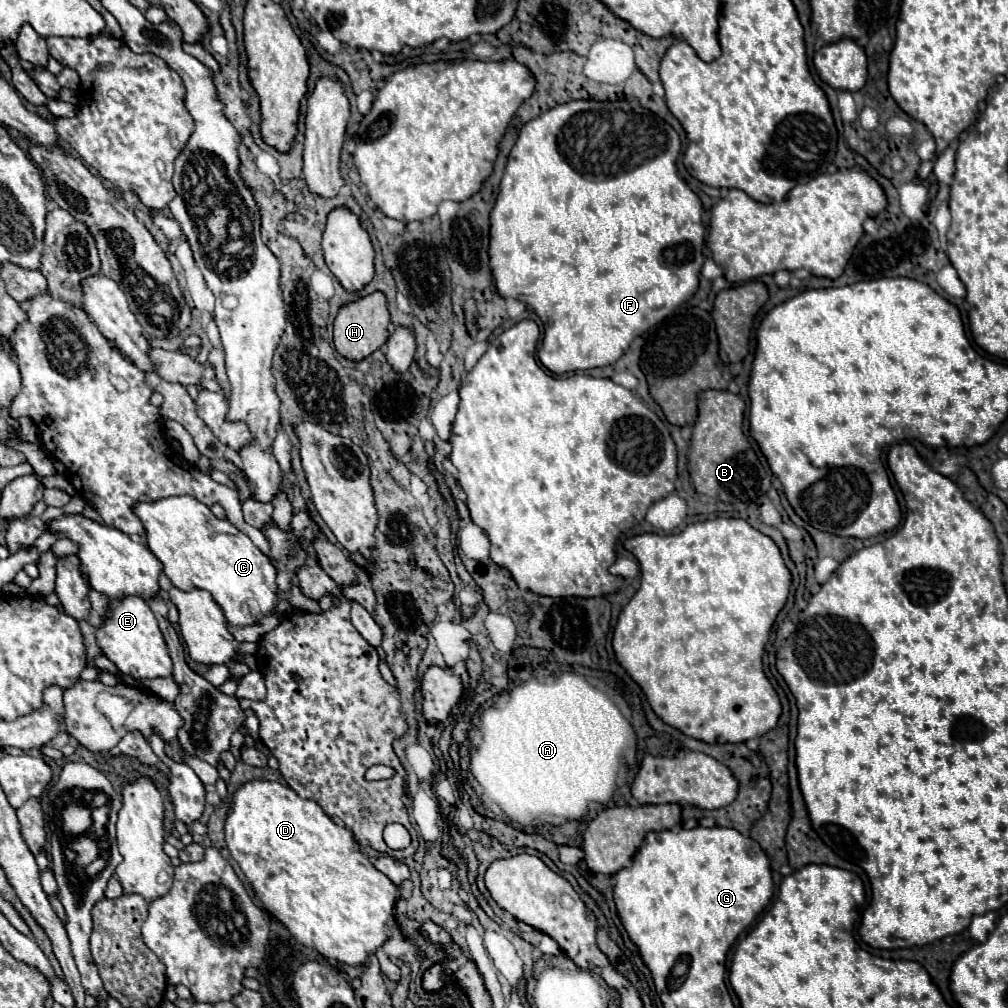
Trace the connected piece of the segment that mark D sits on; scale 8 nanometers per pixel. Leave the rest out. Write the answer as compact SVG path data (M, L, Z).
M252 779L242 783L232 795L224 839L232 859L240 865L264 909L282 921L298 943L316 949L322 957L348 965L364 965L368 955L392 935L390 917L394 915L398 887L354 845L352 831L338 827L316 801L298 797L296 791L278 781Z

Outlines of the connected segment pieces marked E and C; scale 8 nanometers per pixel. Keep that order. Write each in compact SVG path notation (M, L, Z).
M124 595L116 599L108 599L106 615L96 629L96 643L100 643L102 653L126 675L138 679L166 677L172 673L172 661L164 643L164 637L158 629L156 617L146 605L144 599L136 595Z
M192 495L182 497L164 497L156 501L140 501L132 507L136 517L144 525L146 547L162 563L164 573L178 589L206 589L212 599L224 611L224 617L230 625L250 625L256 619L268 615L276 607L276 569L270 559L254 547L254 543L238 531L228 519L218 519L206 505L202 505Z

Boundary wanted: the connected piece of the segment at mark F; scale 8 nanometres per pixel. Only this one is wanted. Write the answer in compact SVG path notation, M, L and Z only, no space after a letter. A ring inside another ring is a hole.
M572 101L560 107L548 109L536 119L528 121L508 155L508 163L500 181L500 193L492 207L490 215L490 243L488 243L488 265L492 271L492 279L496 283L496 291L504 299L516 299L526 303L530 311L534 311L544 327L546 335L538 349L540 363L552 371L554 375L564 375L570 371L586 371L594 367L606 367L616 363L632 339L642 335L656 323L660 323L666 315L670 315L680 303L690 299L690 295L698 289L698 275L704 263L702 243L704 243L704 225L702 225L702 203L696 193L688 189L688 185L678 177L676 157L680 153L678 133L656 117L652 111L632 105L628 101ZM670 251L670 267L666 267L664 255Z

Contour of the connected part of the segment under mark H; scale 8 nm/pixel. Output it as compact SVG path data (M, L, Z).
M376 291L360 301L344 305L338 311L334 319L334 347L342 357L352 359L352 361L362 361L386 343L390 335L388 325L390 325L390 313L386 309L386 297L384 293Z

